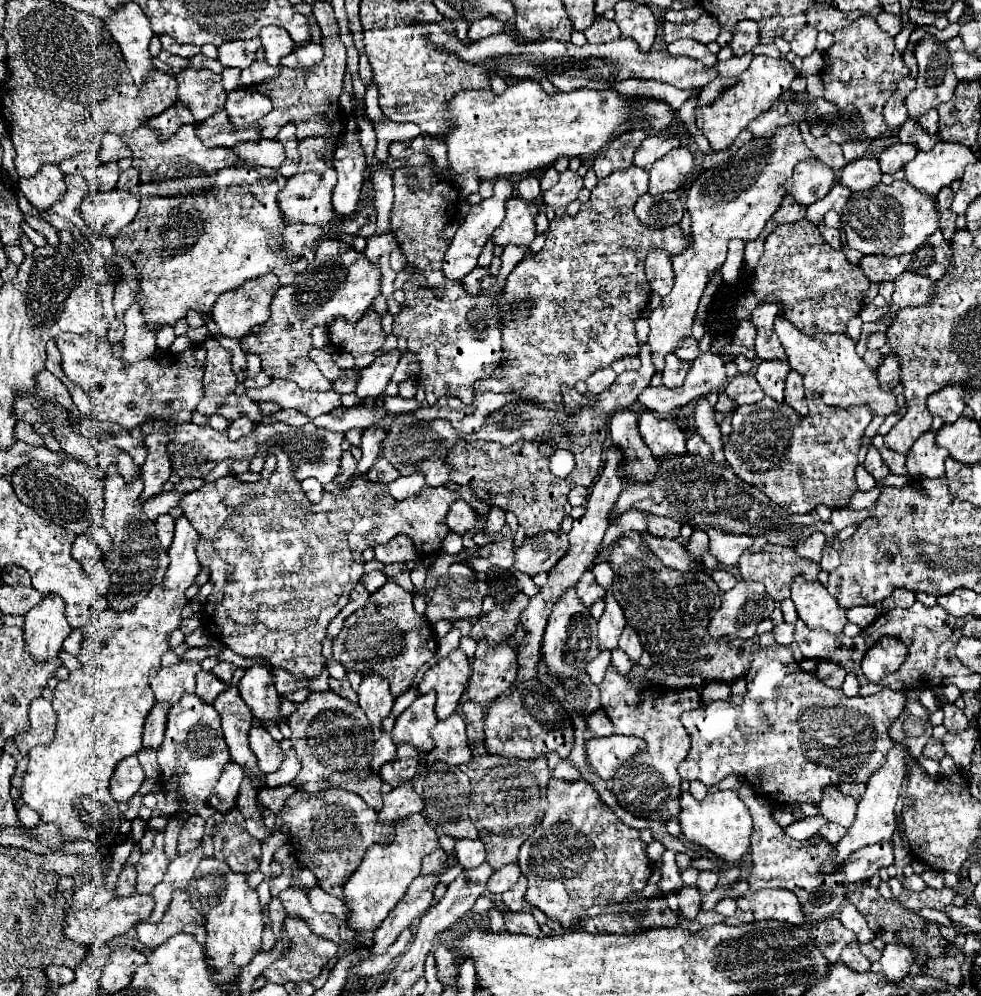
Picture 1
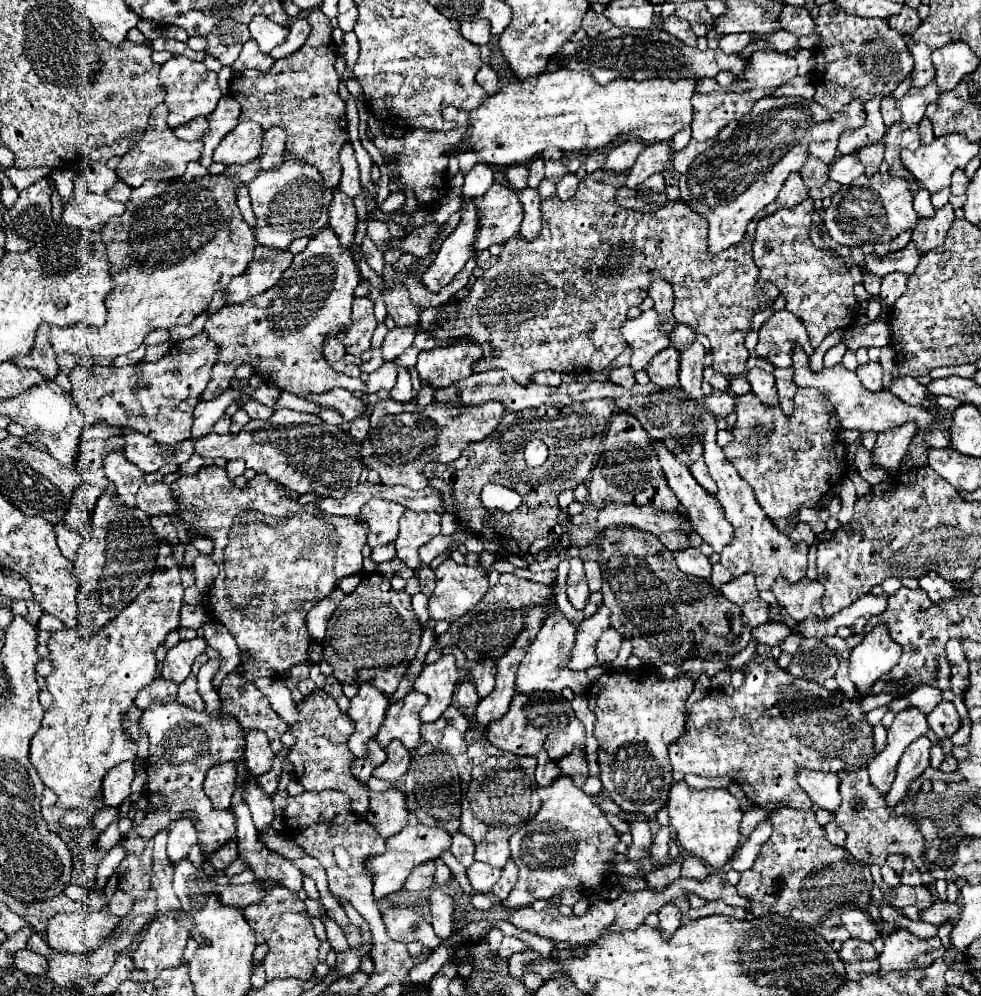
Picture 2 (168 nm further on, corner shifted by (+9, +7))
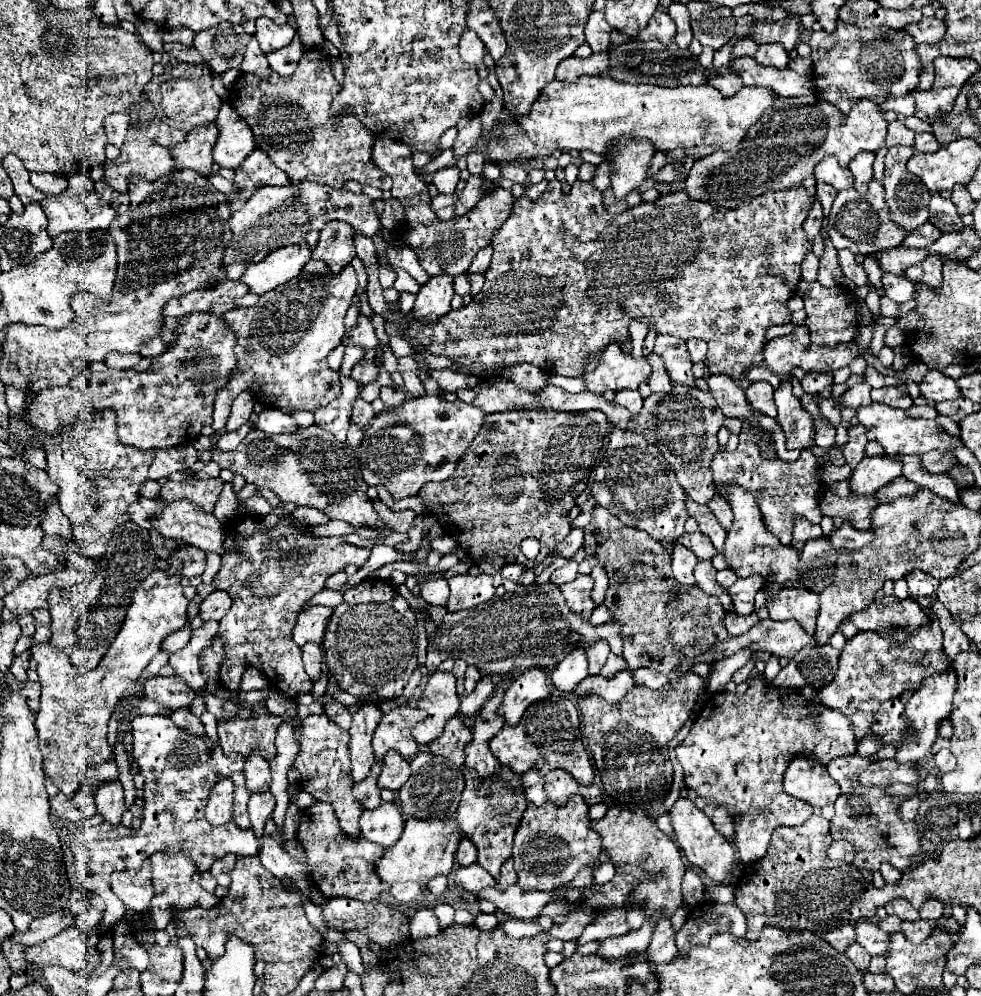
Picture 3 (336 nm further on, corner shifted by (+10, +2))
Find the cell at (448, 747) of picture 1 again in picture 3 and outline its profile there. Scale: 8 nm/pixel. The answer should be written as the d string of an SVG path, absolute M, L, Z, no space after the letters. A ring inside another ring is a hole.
M454 717L452 721L446 723L444 727L444 733L432 741L428 745L428 749L434 753L434 755L442 755L450 761L454 761L456 765L464 765L464 747L472 741L472 733L470 729L462 723L460 717Z

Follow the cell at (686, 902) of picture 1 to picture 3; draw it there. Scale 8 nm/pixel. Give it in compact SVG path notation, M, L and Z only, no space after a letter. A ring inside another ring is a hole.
M662 919L656 923L656 929L652 933L652 941L646 949L646 957L654 965L670 963L676 957L676 945L674 945L674 931L670 925L670 919Z

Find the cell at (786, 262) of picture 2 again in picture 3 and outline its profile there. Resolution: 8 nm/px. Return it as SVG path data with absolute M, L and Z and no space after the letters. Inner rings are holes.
M800 281L798 295L804 299L804 309L808 313L806 325L810 329L810 339L816 345L836 347L840 343L852 343L858 333L858 319L856 319L856 299L844 291L842 287L826 289L820 283L806 283Z

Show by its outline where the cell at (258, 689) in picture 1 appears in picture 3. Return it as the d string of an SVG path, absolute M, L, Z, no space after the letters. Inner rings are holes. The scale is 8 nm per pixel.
M234 701L234 703L238 703L242 711L240 711L238 717L234 717L230 721L218 721L220 747L224 749L224 753L240 753L244 757L250 757L258 749L266 761L272 761L276 757L274 739L276 739L276 731L278 731L282 719L276 717L276 715L272 715L272 713L268 713L264 705L250 707L250 705L244 705L240 701Z

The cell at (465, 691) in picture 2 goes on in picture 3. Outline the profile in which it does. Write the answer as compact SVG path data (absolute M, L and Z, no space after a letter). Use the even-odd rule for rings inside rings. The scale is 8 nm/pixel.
M468 665L466 669L466 677L464 677L464 683L466 683L466 693L470 693L474 689L474 685L480 681L480 675L484 675L480 669L476 669L476 665Z

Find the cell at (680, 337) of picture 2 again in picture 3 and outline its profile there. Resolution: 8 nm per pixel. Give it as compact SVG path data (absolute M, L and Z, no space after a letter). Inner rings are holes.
M690 339L688 341L688 349L690 349L690 355L692 355L692 361L694 363L700 363L706 359L706 343L700 341L700 339Z

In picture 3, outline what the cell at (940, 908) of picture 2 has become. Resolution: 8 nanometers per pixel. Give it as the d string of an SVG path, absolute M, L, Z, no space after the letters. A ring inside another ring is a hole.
M924 919L914 921L914 923L904 921L900 927L900 933L904 933L908 937L908 941L912 941L912 943L922 943L932 933L932 921L924 921Z

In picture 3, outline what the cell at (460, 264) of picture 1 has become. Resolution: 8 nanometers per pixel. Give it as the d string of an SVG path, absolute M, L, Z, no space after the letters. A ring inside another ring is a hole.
M438 275L422 285L414 303L414 319L424 325L434 325L442 315L450 311L450 299L454 297L452 277Z

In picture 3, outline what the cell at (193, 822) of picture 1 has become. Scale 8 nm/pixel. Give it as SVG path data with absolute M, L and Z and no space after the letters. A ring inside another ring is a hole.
M154 853L150 863L156 895L162 895L168 885L190 883L192 875L196 873L196 865L186 853Z

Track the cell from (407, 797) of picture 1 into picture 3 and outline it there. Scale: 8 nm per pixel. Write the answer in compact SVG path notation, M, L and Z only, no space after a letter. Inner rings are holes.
M382 803L378 809L364 811L360 817L362 835L382 847L392 847L404 829L402 813L394 803Z

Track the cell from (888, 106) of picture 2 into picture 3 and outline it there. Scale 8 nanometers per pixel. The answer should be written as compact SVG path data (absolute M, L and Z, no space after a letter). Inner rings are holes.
M892 121L888 125L888 135L886 135L886 147L892 147L892 145L910 145L914 147L914 131L906 129L902 125L902 121Z

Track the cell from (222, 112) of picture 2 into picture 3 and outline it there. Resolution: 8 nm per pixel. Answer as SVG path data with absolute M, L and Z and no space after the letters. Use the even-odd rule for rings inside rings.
M200 125L188 131L186 141L180 145L172 145L170 151L176 161L176 169L192 169L198 175L206 177L212 171L212 147L216 143L218 129L216 125Z

